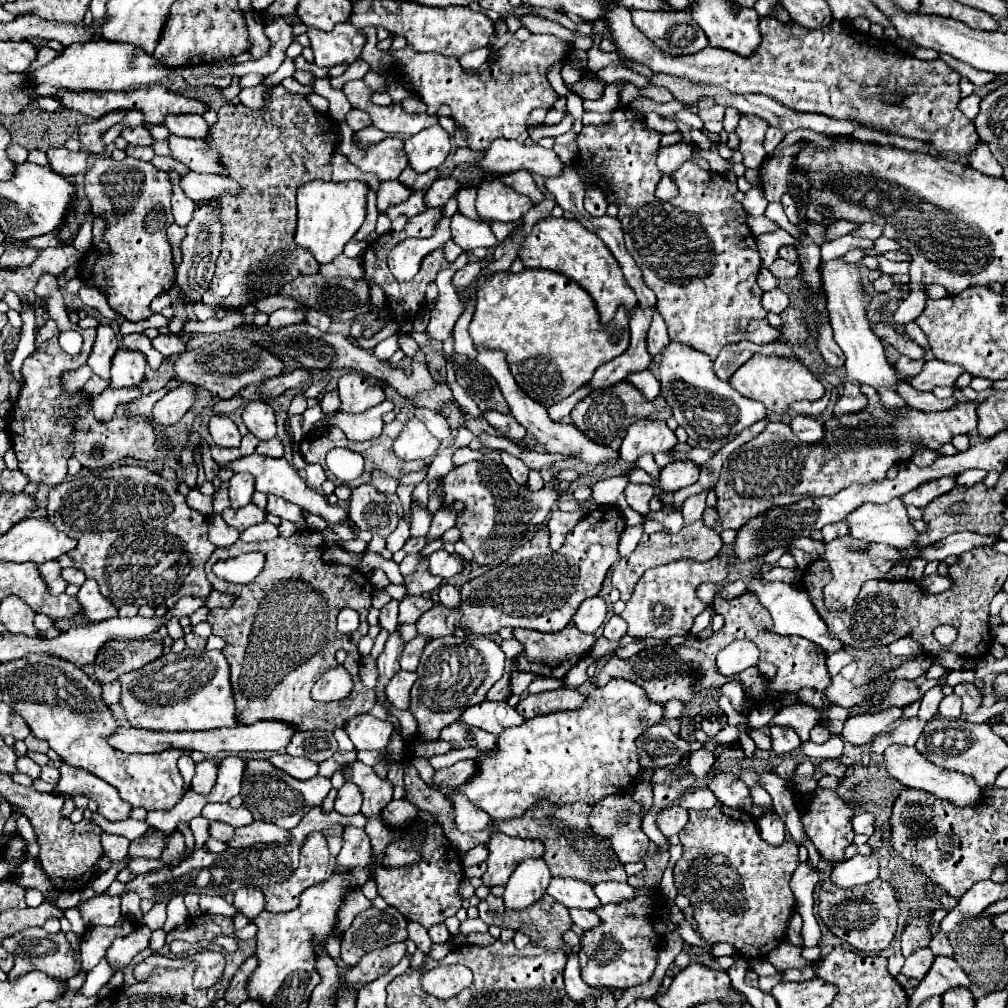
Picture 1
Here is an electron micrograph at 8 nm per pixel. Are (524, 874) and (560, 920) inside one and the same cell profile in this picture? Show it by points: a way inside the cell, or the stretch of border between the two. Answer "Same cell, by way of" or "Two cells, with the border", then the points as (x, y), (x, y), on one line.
Two cells, with the border (505, 909), (522, 910), (522, 908), (527, 908), (528, 906), (531, 906), (532, 904), (539, 902), (547, 893)

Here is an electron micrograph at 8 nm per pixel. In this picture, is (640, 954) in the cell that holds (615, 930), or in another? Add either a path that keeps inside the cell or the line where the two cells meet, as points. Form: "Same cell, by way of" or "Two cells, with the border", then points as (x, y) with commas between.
Same cell, by way of (637, 950)

